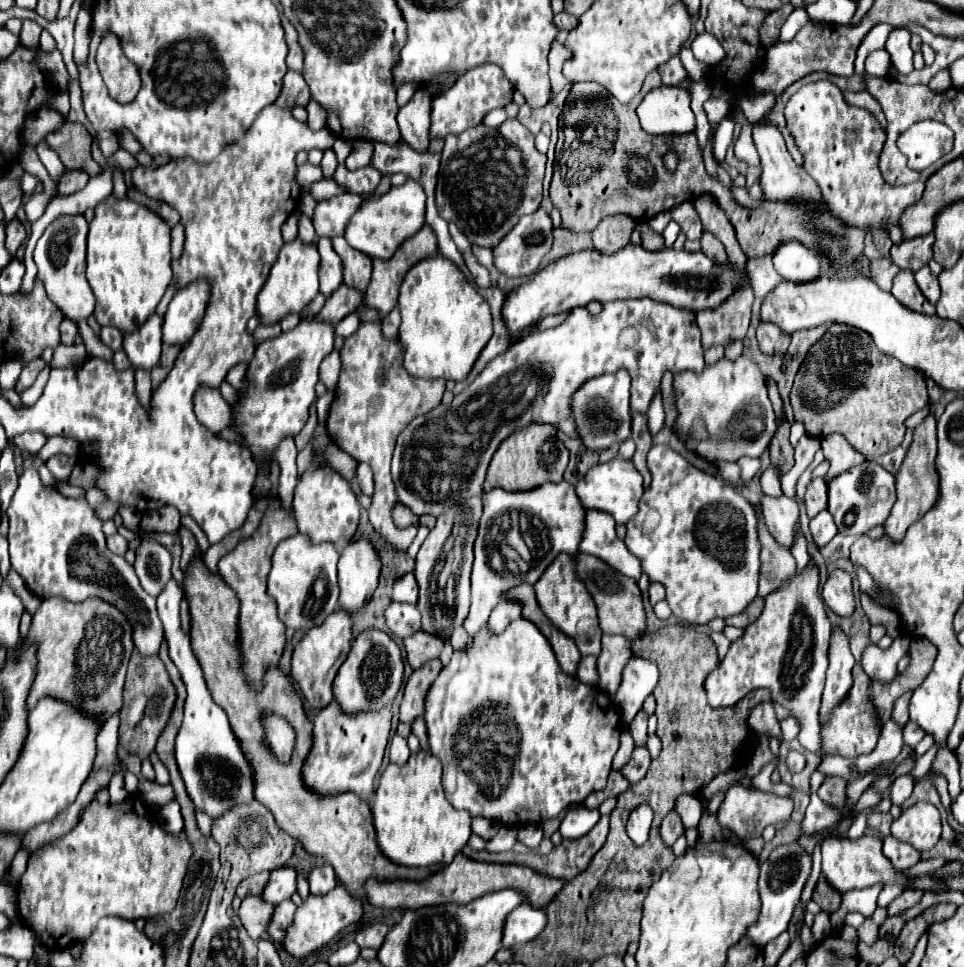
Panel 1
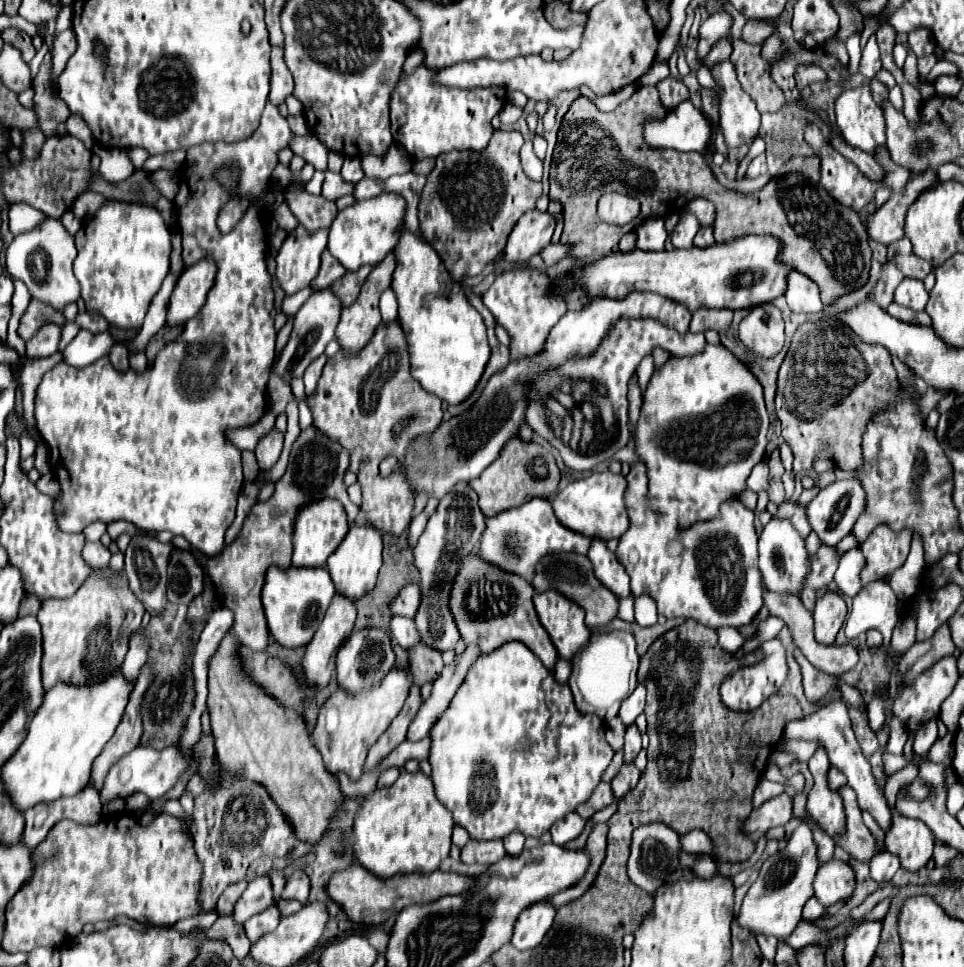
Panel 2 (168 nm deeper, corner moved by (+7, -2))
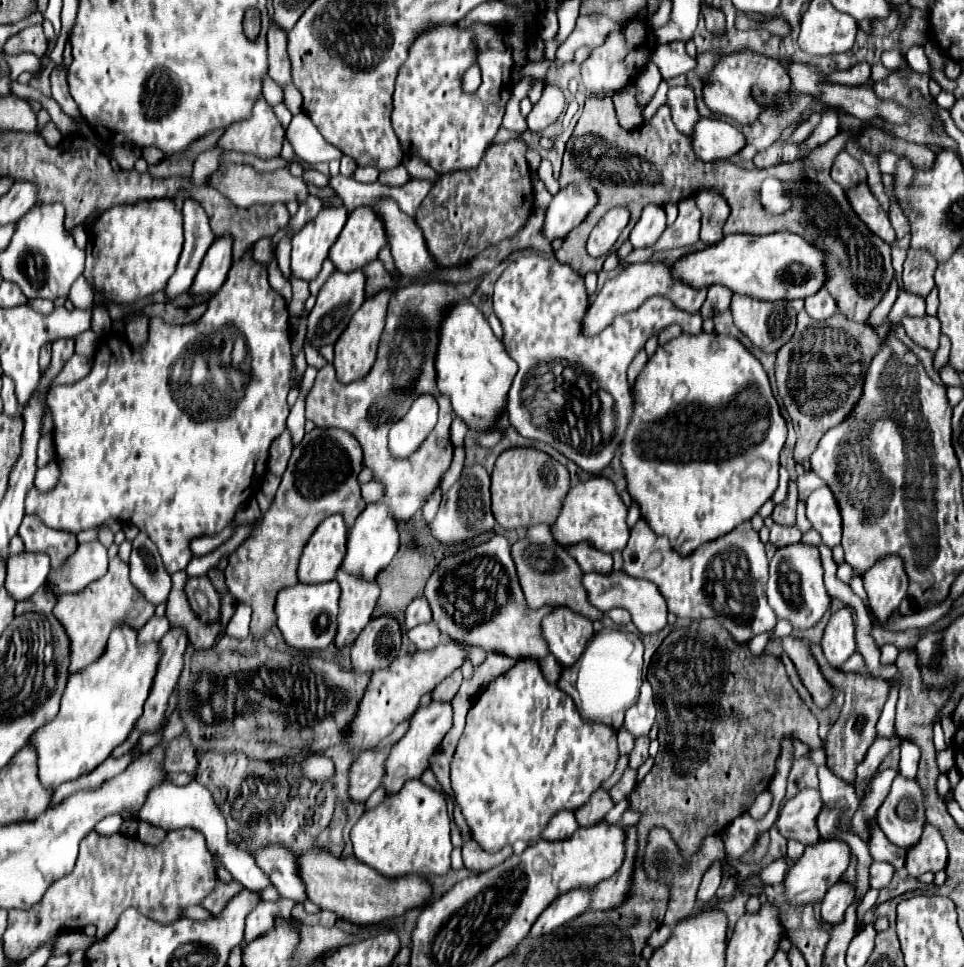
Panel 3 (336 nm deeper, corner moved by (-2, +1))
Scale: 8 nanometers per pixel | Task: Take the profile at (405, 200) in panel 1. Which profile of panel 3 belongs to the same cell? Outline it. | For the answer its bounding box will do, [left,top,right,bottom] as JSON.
[329,207,387,273]

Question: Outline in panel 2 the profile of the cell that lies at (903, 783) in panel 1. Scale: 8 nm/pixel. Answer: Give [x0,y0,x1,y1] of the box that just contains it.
[908,778,930,800]

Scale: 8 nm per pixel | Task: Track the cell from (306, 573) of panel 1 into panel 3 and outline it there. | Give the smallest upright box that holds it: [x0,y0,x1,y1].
[275,581,339,649]

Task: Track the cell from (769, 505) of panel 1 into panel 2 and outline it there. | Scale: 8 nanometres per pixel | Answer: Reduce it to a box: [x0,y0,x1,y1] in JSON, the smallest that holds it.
[758,518,810,596]

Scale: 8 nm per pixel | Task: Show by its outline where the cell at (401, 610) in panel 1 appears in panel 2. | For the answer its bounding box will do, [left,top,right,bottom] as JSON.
[390,616,420,650]

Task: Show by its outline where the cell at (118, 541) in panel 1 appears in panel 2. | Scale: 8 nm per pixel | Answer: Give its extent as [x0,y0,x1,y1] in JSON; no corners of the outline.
[82,542,110,568]

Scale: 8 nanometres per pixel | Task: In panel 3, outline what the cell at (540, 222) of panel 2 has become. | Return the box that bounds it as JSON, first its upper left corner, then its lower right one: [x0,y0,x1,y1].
[541,185,597,241]

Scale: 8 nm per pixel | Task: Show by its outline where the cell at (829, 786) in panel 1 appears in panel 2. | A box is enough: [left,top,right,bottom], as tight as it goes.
[840,786,880,862]

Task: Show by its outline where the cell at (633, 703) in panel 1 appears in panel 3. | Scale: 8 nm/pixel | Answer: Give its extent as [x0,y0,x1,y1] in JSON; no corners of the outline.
[623,681,655,737]

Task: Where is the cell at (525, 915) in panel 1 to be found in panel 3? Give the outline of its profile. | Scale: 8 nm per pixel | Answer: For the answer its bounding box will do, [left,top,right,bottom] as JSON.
[531,889,591,937]

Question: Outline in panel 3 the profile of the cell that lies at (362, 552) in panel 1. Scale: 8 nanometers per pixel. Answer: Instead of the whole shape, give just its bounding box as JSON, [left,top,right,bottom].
[341,503,399,579]

